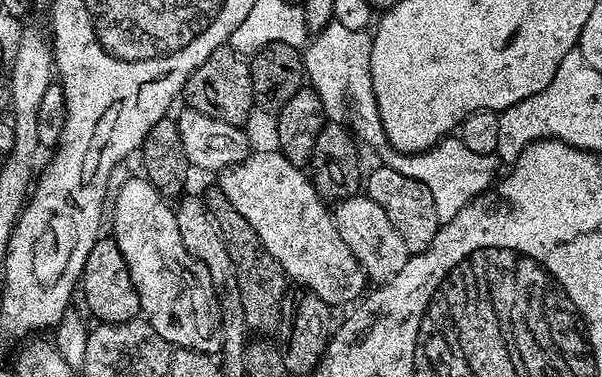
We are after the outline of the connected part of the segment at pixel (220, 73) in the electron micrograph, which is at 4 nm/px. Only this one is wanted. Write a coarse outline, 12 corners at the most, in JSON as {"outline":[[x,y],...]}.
{"outline":[[217,47],[183,85],[190,109],[242,127],[256,109],[248,59]]}

